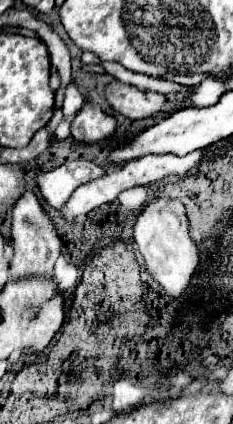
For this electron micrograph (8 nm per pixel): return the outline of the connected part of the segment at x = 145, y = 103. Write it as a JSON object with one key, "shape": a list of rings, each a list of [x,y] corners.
{"shape":[[[119,80],[105,88],[109,104],[129,120],[157,120],[169,116],[165,110],[167,98],[161,94],[139,92],[135,86],[123,84]]]}

